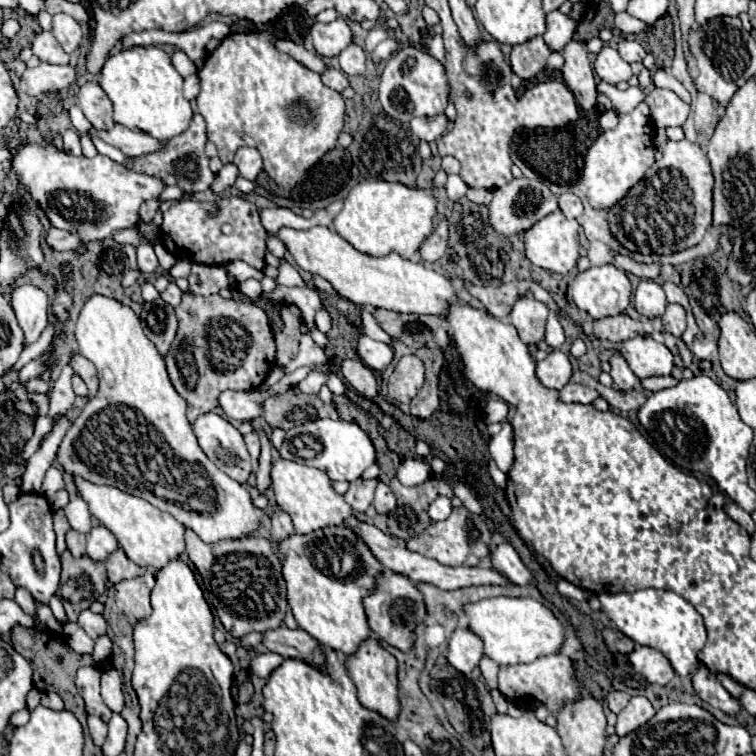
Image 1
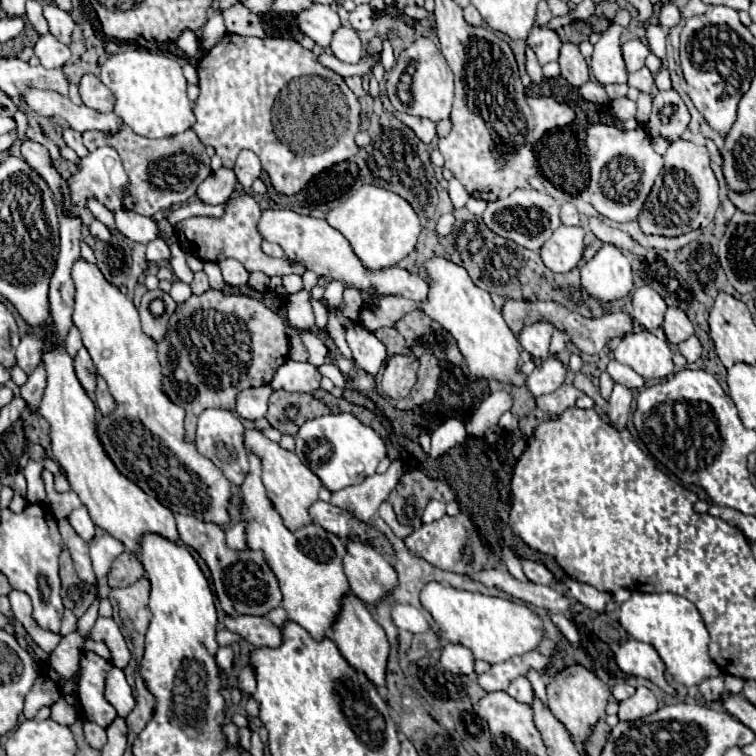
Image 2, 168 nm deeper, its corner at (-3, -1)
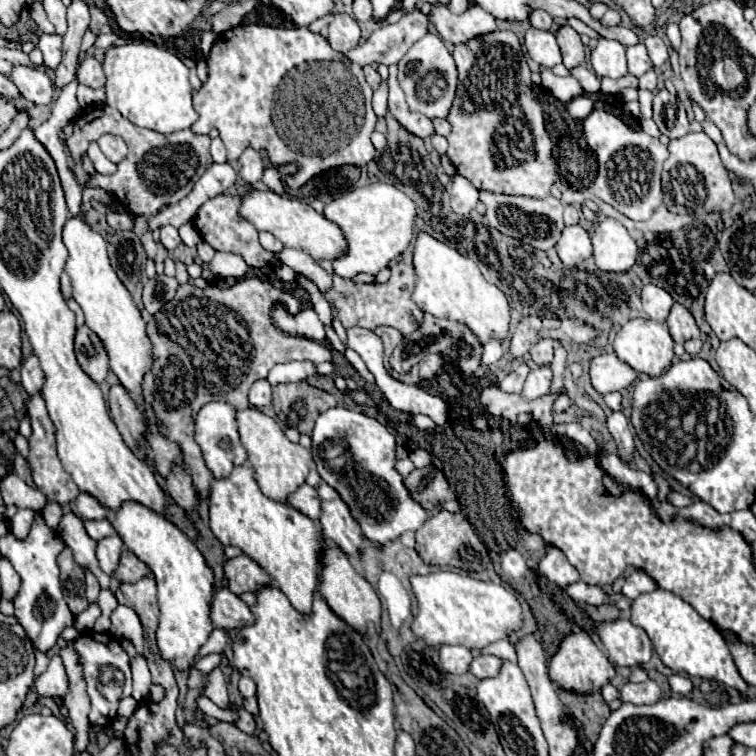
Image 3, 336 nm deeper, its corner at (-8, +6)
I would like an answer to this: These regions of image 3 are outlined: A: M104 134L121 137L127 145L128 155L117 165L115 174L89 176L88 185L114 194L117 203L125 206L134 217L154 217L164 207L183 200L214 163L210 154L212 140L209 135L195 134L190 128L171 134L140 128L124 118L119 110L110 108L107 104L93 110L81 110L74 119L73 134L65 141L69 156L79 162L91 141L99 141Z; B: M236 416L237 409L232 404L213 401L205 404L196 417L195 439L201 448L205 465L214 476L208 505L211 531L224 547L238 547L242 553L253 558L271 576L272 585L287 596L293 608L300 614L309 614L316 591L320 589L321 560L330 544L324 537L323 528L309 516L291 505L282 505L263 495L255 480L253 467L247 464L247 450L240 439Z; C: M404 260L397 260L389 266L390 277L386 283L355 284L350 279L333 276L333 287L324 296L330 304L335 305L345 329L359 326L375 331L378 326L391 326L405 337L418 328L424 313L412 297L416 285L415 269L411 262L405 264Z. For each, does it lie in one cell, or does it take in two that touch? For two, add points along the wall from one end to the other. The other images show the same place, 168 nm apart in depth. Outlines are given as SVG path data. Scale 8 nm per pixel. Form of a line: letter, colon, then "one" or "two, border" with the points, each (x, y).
A: one
B: two, border (246, 464), (239, 465), (226, 477), (214, 479)
C: one

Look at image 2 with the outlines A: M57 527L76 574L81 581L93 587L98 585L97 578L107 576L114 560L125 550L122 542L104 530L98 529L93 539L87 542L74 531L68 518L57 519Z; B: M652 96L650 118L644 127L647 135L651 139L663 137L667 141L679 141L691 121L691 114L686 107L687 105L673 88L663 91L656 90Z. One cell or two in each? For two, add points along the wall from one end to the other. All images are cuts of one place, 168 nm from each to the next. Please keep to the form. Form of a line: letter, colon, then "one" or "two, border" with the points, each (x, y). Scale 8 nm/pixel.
A: two, border (89, 542), (89, 559), (96, 578)
B: one

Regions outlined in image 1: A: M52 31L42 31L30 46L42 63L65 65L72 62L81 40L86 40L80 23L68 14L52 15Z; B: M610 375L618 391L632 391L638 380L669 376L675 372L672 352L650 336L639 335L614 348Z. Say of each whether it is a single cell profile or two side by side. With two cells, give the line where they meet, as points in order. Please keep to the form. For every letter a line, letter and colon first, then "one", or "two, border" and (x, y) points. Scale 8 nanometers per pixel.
A: two, border (52, 31), (57, 42), (71, 56)
B: two, border (620, 348), (628, 367), (639, 379)

